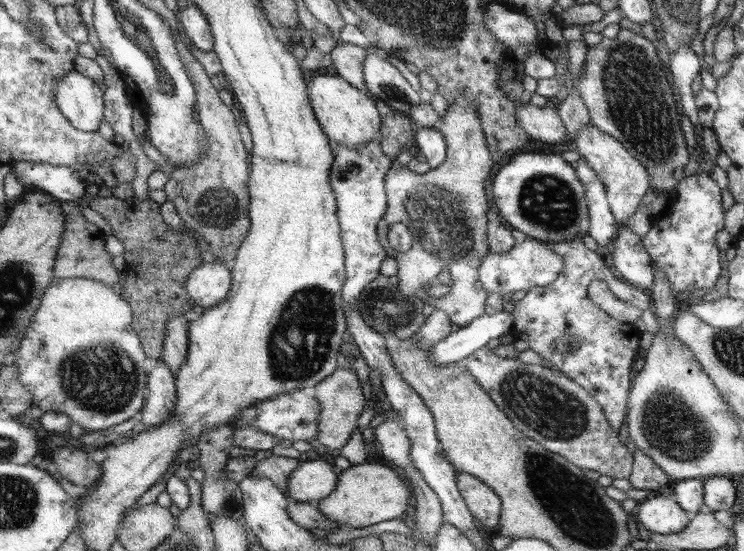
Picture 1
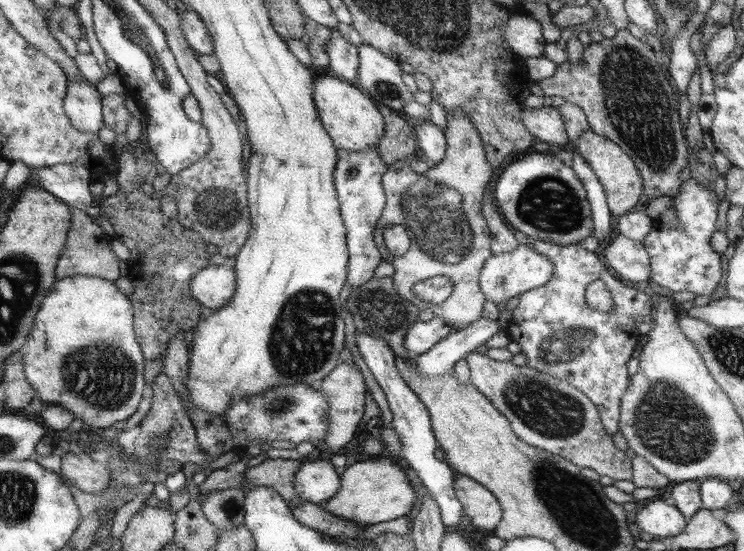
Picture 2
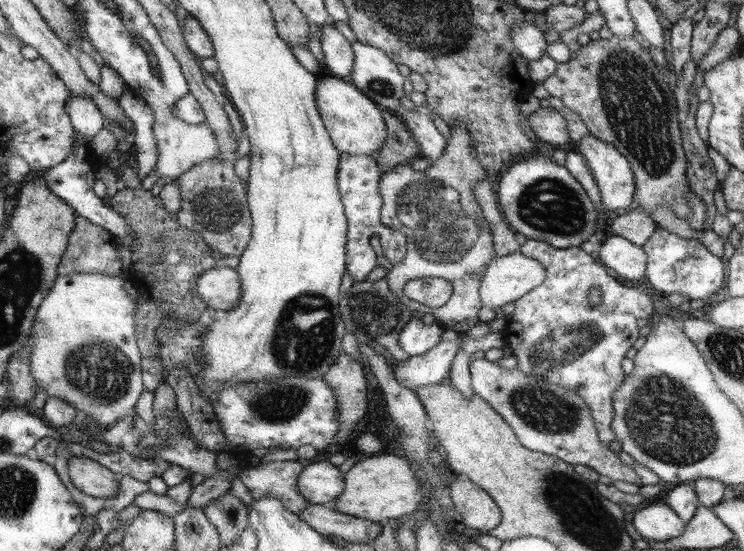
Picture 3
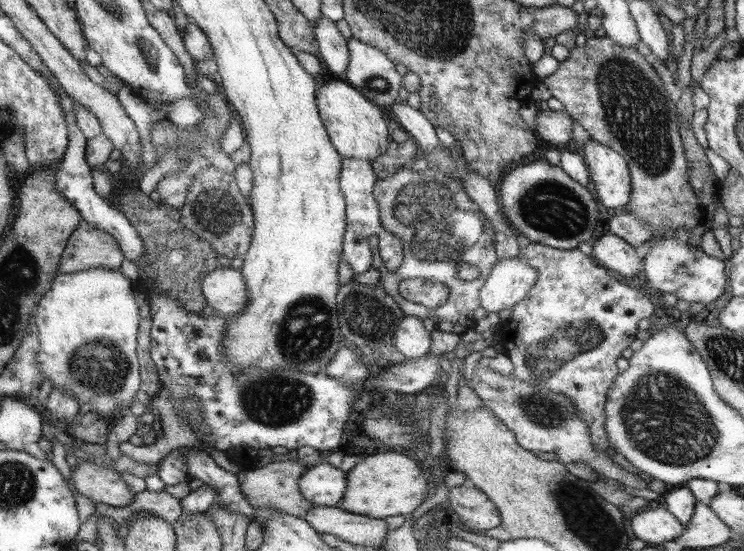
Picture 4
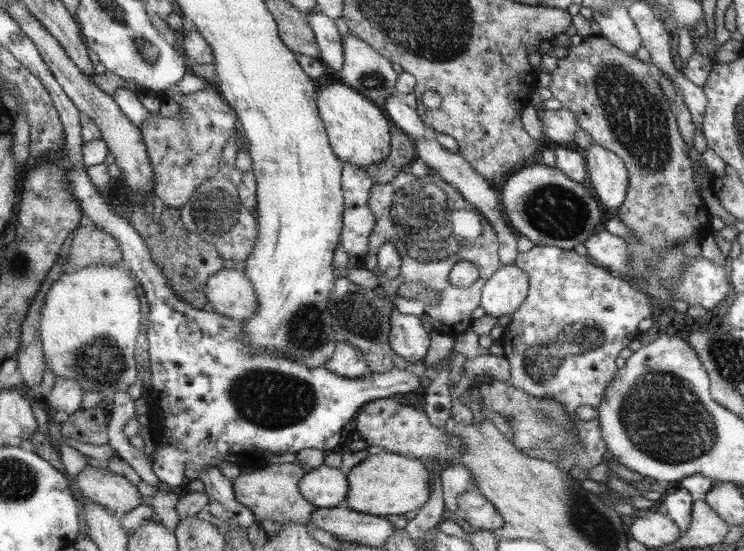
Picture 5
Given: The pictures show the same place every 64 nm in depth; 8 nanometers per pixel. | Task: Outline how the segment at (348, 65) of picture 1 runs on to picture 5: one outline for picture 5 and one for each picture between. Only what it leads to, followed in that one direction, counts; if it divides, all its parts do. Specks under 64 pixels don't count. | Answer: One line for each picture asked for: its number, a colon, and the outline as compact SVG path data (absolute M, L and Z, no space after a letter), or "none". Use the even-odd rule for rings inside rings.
2: M331 30L331 40L325 48L323 62L335 74L337 80L345 80L347 84L357 86L357 70L359 70L359 50L355 44L349 44L337 30Z
3: M331 24L321 28L321 50L323 50L323 68L333 74L333 78L351 82L353 72L353 48L351 42Z
4: M321 18L313 22L313 34L315 42L319 46L319 58L325 64L325 68L331 72L333 78L345 80L347 64L349 64L349 48L347 38L335 28L335 22L329 18Z
5: M321 12L309 14L307 20L309 20L309 26L313 28L315 42L319 46L321 64L325 64L327 68L339 74L339 70L343 68L343 36L335 28L333 24L335 20L323 16Z

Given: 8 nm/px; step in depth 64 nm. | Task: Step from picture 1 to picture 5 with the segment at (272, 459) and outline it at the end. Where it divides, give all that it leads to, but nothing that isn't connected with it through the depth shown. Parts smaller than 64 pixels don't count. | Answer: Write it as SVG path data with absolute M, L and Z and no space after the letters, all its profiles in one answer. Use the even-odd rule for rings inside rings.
M293 462L293 464L271 464L263 470L253 470L247 474L239 474L233 480L233 494L235 500L245 504L253 516L255 522L263 522L263 520L273 520L279 524L289 524L289 522L303 522L309 524L311 514L317 510L317 506L313 502L307 502L307 498L303 498L303 494L299 492L299 482L303 480L307 472L303 472L303 468Z

